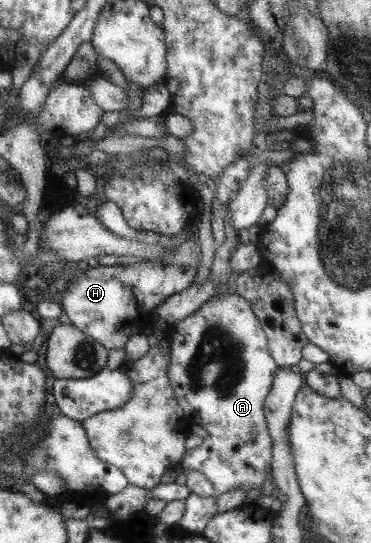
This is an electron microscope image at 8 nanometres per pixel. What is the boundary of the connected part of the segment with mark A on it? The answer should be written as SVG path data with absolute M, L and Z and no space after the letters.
M236 294L227 295L224 298L208 299L204 302L198 310L195 310L192 314L186 316L173 323L170 331L171 341L169 342L171 351L169 352L169 363L167 366L167 378L169 386L174 394L176 403L179 408L184 412L184 417L190 426L196 425L208 432L208 438L203 438L202 444L196 446L191 450L185 450L184 457L180 460L178 470L195 470L204 475L204 478L213 486L216 495L223 492L242 487L245 491L251 488L260 487L266 478L266 473L270 474L270 464L272 464L272 441L268 436L268 430L266 429L266 419L264 419L263 404L265 402L268 392L272 387L272 381L274 376L280 367L272 360L270 353L267 351L267 338L262 330L259 320L254 316L254 313L250 310L250 305L240 296Z

